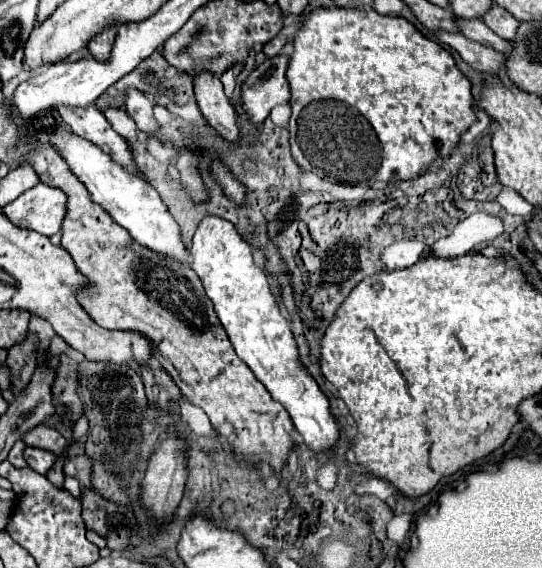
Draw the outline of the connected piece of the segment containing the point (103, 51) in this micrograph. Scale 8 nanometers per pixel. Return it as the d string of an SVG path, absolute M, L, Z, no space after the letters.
M112 25L110 29L102 29L102 33L98 33L98 37L94 37L94 41L90 41L88 49L90 49L90 53L92 53L98 61L106 61L106 59L110 57L116 31L118 31L118 27Z

